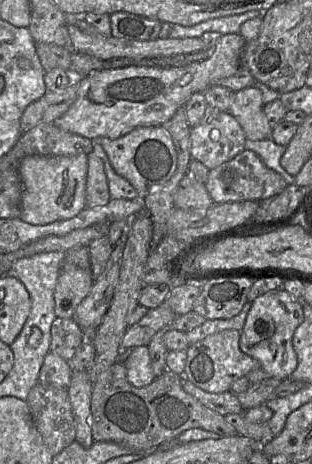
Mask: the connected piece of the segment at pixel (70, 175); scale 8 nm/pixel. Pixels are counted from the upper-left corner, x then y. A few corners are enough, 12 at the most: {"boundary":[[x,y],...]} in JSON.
{"boundary":[[27,156],[19,219],[47,225],[85,206],[87,156]]}

